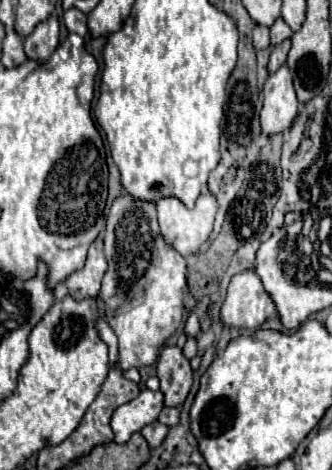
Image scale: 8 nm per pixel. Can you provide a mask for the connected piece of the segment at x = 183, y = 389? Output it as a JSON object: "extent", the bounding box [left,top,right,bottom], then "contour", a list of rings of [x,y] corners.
{"extent":[157,346,193,406],"contour":[[[165,346],[157,360],[157,378],[165,396],[165,406],[181,406],[189,394],[193,372],[189,360],[177,346]]]}

